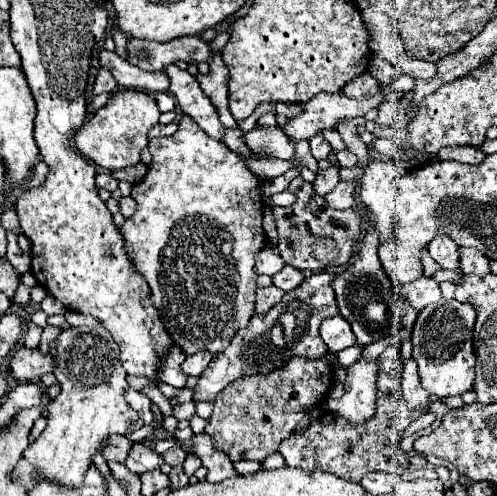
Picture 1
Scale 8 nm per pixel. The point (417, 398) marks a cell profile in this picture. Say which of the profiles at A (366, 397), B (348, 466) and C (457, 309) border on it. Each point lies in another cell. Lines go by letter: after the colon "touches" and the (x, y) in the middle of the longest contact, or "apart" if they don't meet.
A: apart
B: touches (403, 393)
C: touches (419, 377)

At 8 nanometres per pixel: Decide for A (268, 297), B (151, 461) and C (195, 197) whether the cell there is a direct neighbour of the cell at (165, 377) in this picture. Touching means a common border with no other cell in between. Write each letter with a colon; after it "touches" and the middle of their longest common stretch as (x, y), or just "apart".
A: apart
B: apart
C: touches (179, 349)

